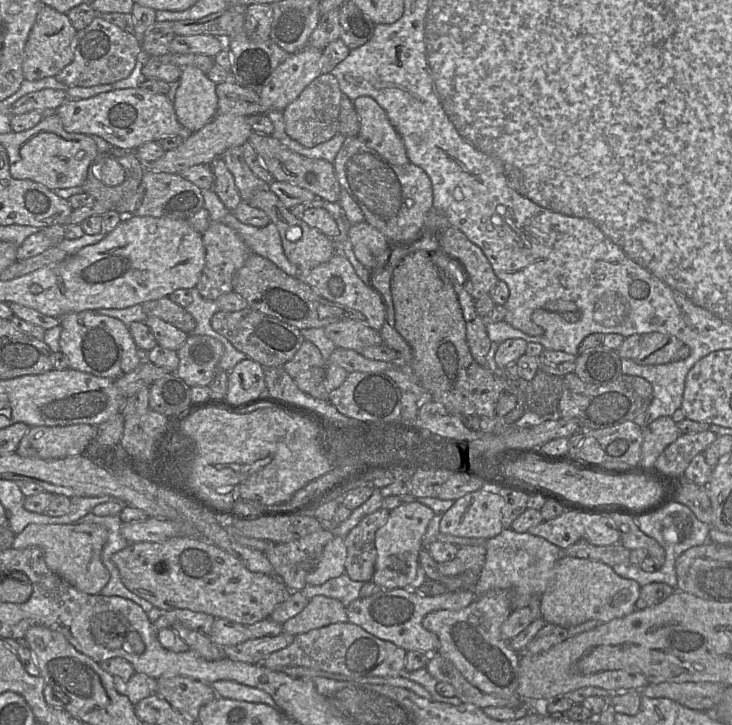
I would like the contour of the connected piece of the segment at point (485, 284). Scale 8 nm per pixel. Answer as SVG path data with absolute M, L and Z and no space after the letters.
M452 226L443 231L438 243L445 256L458 259L465 265L469 274L467 291L474 300L488 295L499 279L483 251L462 231Z

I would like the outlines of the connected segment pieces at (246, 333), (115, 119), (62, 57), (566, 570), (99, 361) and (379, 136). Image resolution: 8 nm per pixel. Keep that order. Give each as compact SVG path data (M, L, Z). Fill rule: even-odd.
M251 308L236 312L218 311L212 316L211 326L238 351L260 363L263 368L282 367L294 357L305 341L300 330L296 327Z
M140 87L113 90L86 99L67 99L54 112L61 119L66 132L96 135L103 138L112 147L125 150L136 150L147 142L157 142L161 138L174 135L184 136L185 134L177 119L174 103L167 95L152 93Z
M46 5L41 6L23 51L24 79L37 81L46 77L55 77L69 65L74 59L77 32L67 13L60 13Z
M563 557L555 563L553 576L541 596L541 617L547 624L563 628L577 626L589 620L606 623L634 612L640 590L641 586L636 581L622 578L602 562Z
M82 311L66 314L60 319L59 344L69 360L70 368L95 376L117 379L131 372L142 362L142 352L135 344L129 327L121 320L96 314L96 311Z
M360 96L353 104L360 119L358 137L393 165L411 163L404 142L385 110L369 96Z

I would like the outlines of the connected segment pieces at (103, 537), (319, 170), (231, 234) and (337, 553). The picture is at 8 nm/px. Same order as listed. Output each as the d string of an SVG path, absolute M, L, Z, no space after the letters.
M67 523L67 524L28 524L24 530L15 535L12 548L25 549L28 547L39 547L44 554L44 560L48 568L66 580L76 589L89 594L99 594L102 588L108 583L110 579L110 573L101 560L102 549L106 543L108 537L107 529L94 523Z
M252 132L248 142L254 147L266 169L271 173L274 180L287 182L308 190L317 198L324 201L338 203L341 185L336 177L333 164L323 159L307 158L290 150L272 135Z
M211 222L202 238L205 265L195 288L204 299L216 301L220 296L233 291L233 276L252 252L233 229L219 222Z
M334 536L322 552L321 559L315 569L306 576L306 583L319 586L332 578L337 578L345 572L347 548L345 537Z

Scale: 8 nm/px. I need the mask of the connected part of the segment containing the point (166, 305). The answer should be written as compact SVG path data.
M169 297L150 300L141 305L148 317L159 317L187 334L191 334L195 329L196 321L193 316L184 307L171 301Z

